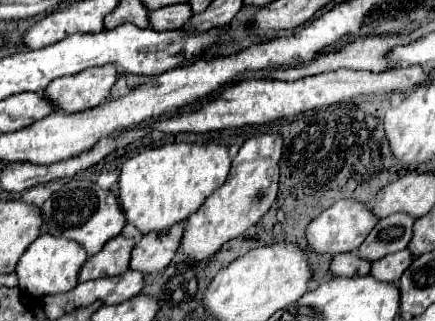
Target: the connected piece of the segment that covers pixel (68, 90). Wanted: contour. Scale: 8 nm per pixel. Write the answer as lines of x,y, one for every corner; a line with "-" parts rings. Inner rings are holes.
114,66
82,70
82,74
72,74
70,78
56,78
46,86
44,98
52,102
54,108
64,112
78,112
98,106
110,96
110,88
118,74

